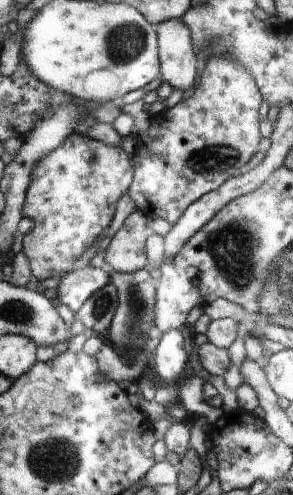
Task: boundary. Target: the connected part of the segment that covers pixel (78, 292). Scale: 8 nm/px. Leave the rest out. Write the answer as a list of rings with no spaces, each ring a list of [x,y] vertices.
[[[90,266],[64,276],[57,288],[59,304],[66,305],[76,313],[84,302],[98,289],[110,283],[110,276],[102,268]]]

